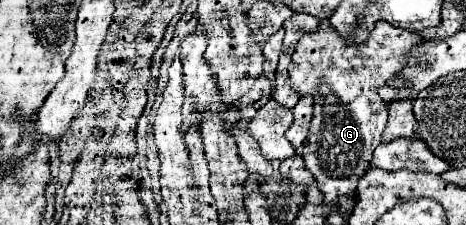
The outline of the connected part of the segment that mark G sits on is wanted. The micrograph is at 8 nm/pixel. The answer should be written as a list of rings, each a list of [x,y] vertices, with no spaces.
[[[321,19],[319,31],[307,33],[299,39],[293,53],[293,61],[289,63],[289,79],[297,93],[311,93],[315,97],[315,115],[311,121],[309,135],[301,147],[301,155],[307,163],[307,169],[313,173],[319,191],[323,191],[325,203],[335,205],[339,195],[355,195],[357,181],[369,169],[371,153],[381,143],[381,135],[387,125],[387,107],[383,99],[377,95],[377,91],[381,89],[381,85],[385,85],[389,77],[393,77],[405,67],[407,53],[421,43],[423,39],[417,33],[401,31],[389,23],[377,23],[367,43],[351,45],[349,39],[337,37],[333,27],[329,27],[329,19]]]

